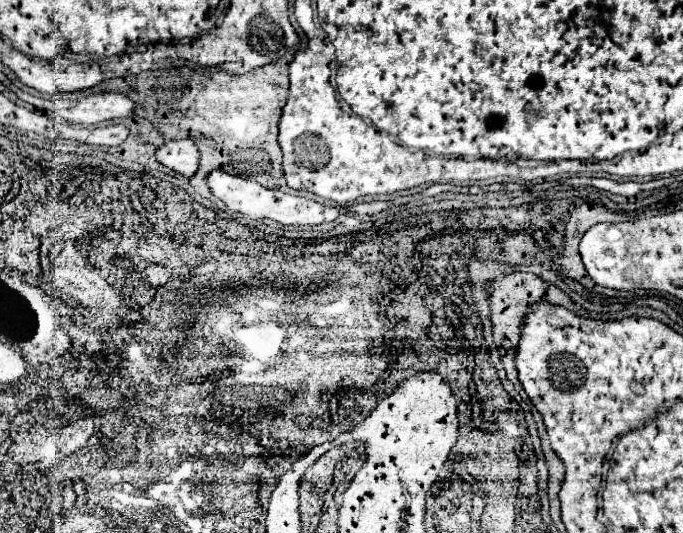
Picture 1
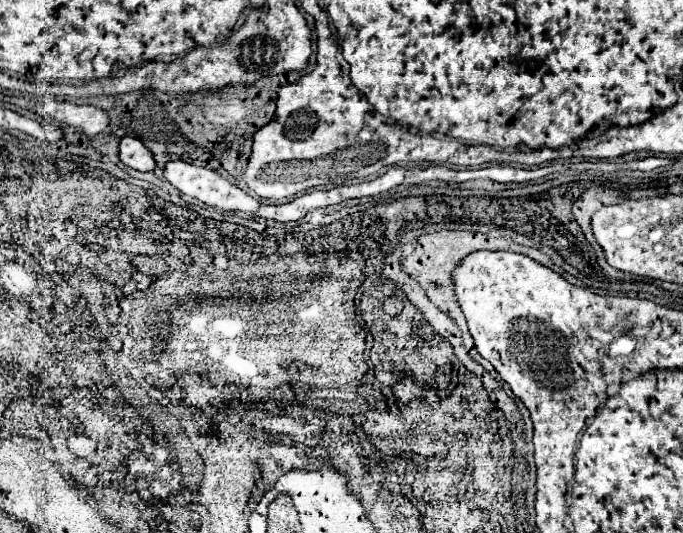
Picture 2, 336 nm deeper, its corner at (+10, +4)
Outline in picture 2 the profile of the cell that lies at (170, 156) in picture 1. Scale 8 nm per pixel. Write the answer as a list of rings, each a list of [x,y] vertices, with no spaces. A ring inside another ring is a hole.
[[[124,137],[120,141],[120,161],[138,171],[152,171],[156,169],[156,159],[150,149],[142,145],[136,137]]]

